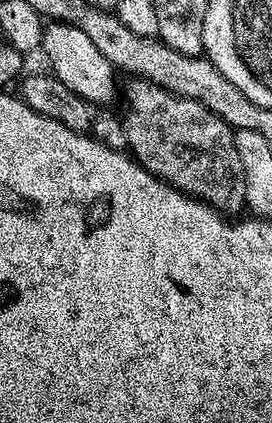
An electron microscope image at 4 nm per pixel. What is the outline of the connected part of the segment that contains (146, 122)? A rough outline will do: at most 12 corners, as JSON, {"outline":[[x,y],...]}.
{"outline":[[132,77],[128,149],[225,215],[245,208],[231,125]]}

